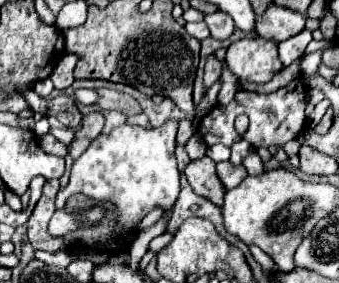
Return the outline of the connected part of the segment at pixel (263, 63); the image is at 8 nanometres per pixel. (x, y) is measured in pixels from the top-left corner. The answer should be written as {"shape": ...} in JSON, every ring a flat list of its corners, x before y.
{"shape":[[262,37,240,39,232,43,224,61,240,81,256,85,268,83,282,69,282,63,278,63,276,41,268,41]]}

